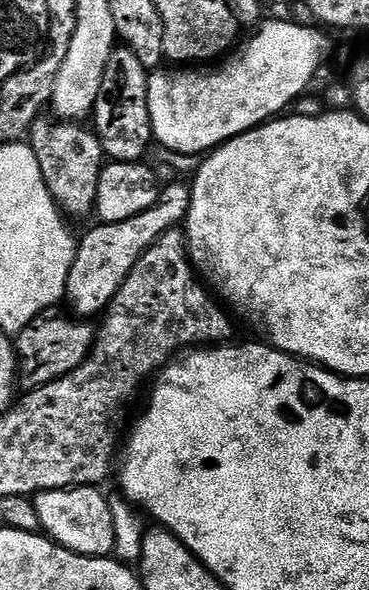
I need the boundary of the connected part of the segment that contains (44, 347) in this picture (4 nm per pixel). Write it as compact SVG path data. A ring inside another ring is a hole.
M54 306L43 310L22 332L16 333L17 366L20 379L33 376L34 385L46 384L66 376L88 358L97 343L97 328L88 319L74 318L68 311Z

